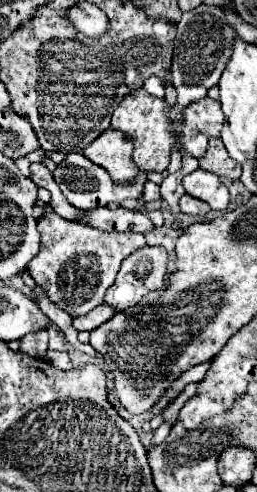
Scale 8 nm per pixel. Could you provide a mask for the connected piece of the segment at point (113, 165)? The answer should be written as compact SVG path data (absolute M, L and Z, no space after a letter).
M107 128L99 136L99 140L91 142L83 150L83 154L97 166L105 168L117 184L131 184L141 172L139 166L133 162L131 138L113 128Z

